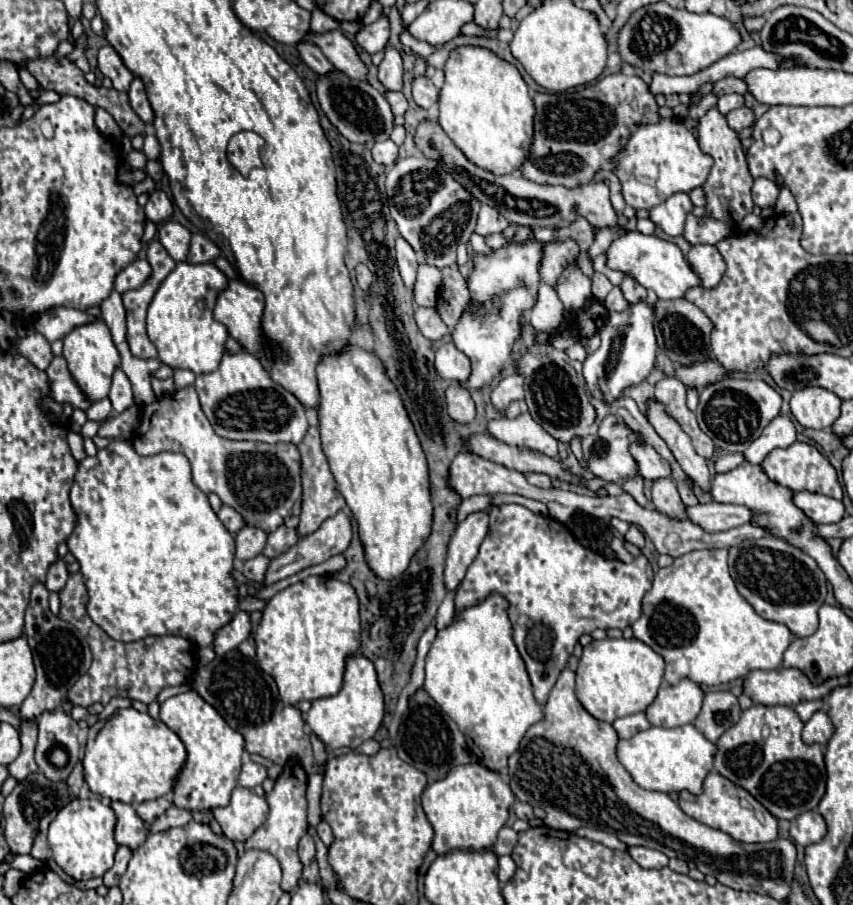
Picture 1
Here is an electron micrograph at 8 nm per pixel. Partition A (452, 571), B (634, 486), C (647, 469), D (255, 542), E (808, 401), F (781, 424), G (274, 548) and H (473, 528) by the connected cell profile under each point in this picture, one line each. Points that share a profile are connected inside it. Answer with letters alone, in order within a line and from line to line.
A H
B
C
D
E
F
G

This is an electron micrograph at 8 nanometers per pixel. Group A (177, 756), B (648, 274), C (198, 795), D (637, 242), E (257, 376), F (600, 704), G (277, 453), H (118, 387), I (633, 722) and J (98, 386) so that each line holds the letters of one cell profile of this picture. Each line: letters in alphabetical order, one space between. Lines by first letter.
A
B D
C
E
F
G
H
I
J

